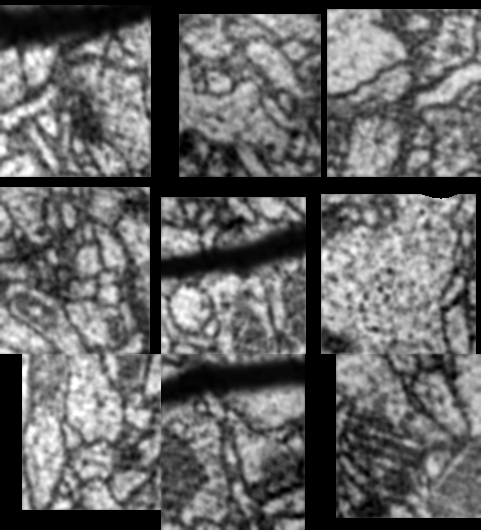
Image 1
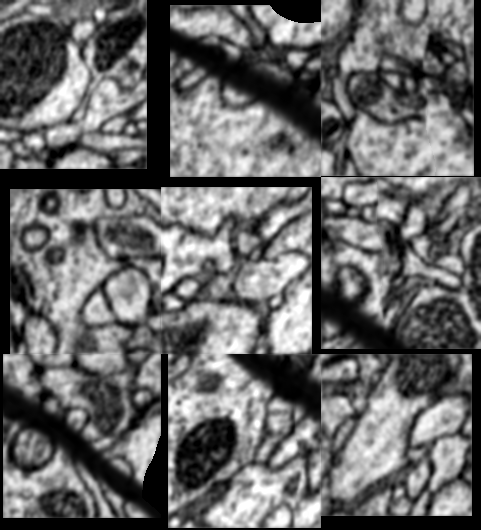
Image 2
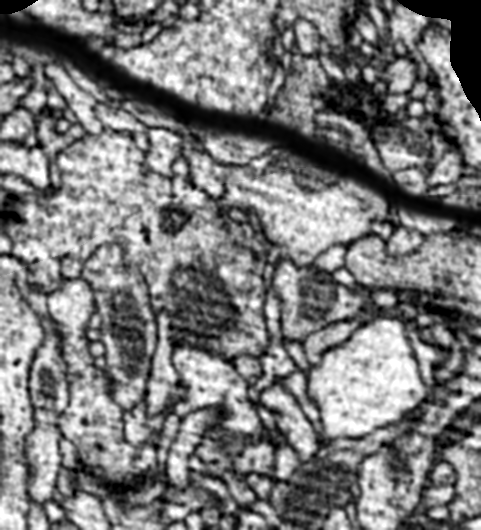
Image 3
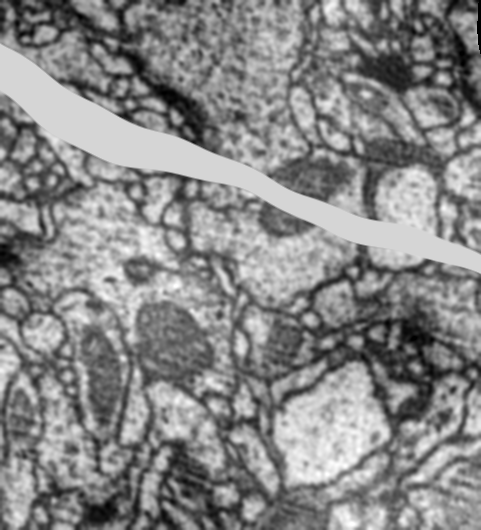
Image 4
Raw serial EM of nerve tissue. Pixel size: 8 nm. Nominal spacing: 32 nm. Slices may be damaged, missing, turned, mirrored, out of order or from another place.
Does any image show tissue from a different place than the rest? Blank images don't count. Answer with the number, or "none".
2

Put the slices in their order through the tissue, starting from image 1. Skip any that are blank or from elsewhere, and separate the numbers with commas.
1, 4, 3

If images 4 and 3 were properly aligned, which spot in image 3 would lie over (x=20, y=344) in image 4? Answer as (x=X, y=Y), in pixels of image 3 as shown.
(x=47, y=316)

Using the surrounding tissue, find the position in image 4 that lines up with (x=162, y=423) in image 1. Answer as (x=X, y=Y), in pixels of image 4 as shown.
(x=176, y=299)

